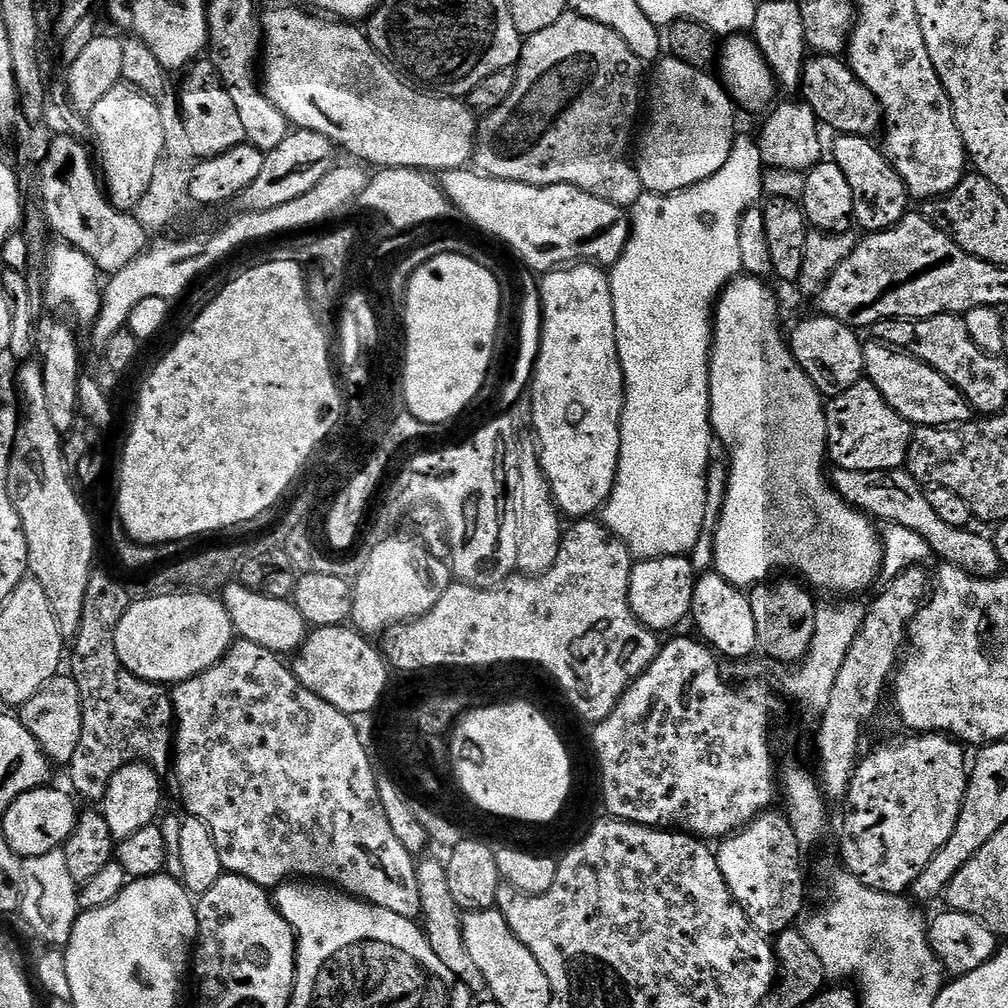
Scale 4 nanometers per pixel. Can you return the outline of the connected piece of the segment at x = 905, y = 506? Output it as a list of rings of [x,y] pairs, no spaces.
[[[833,467],[830,472],[830,481],[833,490],[851,506],[858,511],[863,512],[865,516],[873,521],[881,522],[885,525],[897,524],[898,526],[906,526],[906,530],[914,530],[914,534],[918,534],[928,543],[931,555],[941,556],[939,559],[946,564],[953,564],[961,568],[966,574],[977,576],[983,580],[988,580],[992,576],[999,576],[1002,572],[1000,555],[996,549],[995,539],[983,536],[980,532],[972,532],[971,527],[955,528],[947,522],[942,522],[942,518],[938,518],[938,513],[930,507],[928,501],[928,493],[914,477],[911,476],[904,468],[895,468],[894,470],[846,470],[845,468]]]

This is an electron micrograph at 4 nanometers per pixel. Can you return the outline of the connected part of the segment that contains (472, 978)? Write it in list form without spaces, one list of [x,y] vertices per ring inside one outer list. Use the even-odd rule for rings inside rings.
[[[432,854],[425,855],[416,865],[418,878],[418,894],[420,895],[420,916],[424,937],[430,942],[430,950],[442,958],[442,966],[454,974],[460,984],[468,987],[469,993],[483,993],[485,991],[482,970],[474,966],[474,958],[470,958],[470,950],[466,950],[466,942],[462,934],[462,909],[454,902],[450,894],[448,881],[448,866],[443,859],[435,860]]]

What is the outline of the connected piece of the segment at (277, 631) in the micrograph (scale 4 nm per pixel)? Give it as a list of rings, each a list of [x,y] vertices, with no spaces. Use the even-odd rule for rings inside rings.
[[[239,582],[224,585],[222,603],[232,623],[232,631],[239,639],[249,640],[277,654],[295,653],[310,631],[310,625],[304,621],[302,614],[298,614],[291,599],[270,598]]]

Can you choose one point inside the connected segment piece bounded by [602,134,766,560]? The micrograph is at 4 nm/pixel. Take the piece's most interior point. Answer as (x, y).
(682, 250)

